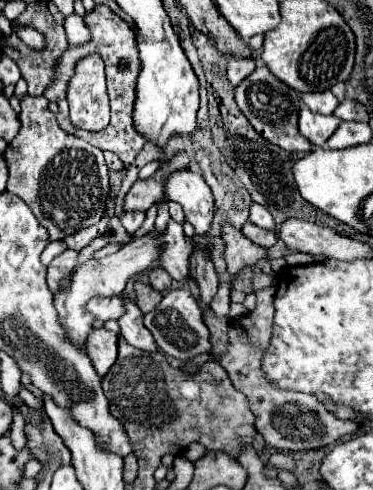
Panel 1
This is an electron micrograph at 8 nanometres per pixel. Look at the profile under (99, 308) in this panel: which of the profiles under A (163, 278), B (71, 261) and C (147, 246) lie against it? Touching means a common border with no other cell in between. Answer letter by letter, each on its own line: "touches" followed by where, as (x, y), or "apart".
A: apart
B: apart
C: touches (97, 296)

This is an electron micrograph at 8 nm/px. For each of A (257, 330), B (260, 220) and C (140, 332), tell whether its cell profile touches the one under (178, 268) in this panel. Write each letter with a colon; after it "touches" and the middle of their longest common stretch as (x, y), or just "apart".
A: apart
B: apart
C: apart

